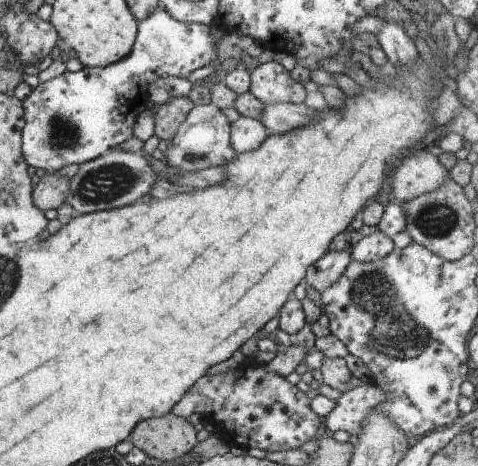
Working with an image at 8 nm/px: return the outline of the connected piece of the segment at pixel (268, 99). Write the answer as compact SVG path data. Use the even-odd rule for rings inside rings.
M277 61L259 65L250 72L250 76L251 83L249 91L265 105L275 105L278 103L304 103L307 92L304 90L303 85L296 82L291 77L291 73Z

